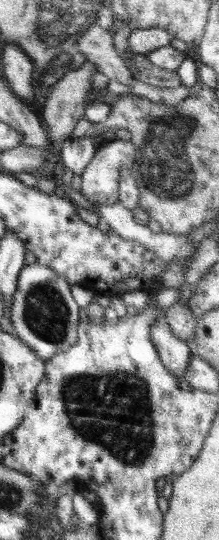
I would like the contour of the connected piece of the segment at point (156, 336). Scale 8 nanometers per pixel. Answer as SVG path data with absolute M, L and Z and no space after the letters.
M164 319L152 323L150 337L164 367L174 377L182 379L192 356L188 344L172 333Z

